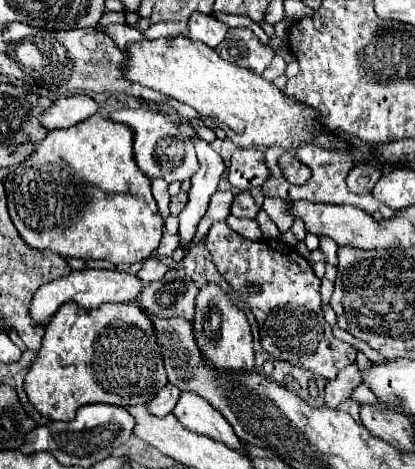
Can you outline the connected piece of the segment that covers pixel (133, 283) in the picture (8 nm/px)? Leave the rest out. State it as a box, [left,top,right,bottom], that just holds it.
[30,269,144,325]

